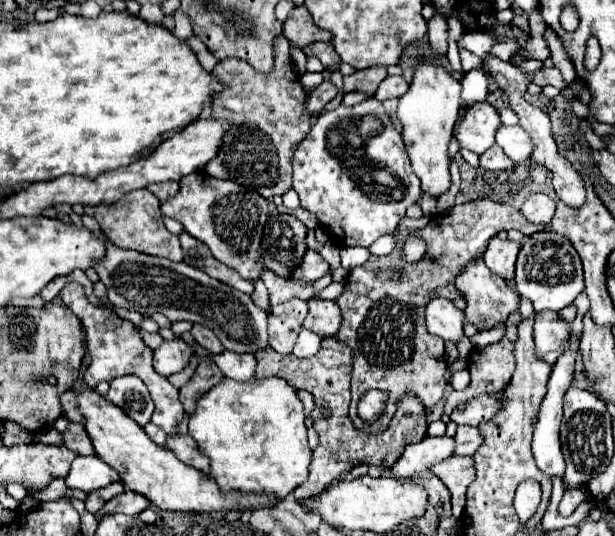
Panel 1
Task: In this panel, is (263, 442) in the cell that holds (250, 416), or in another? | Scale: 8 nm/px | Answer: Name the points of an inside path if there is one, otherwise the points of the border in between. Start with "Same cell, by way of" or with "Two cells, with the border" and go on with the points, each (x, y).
Same cell, by way of (260, 425)

